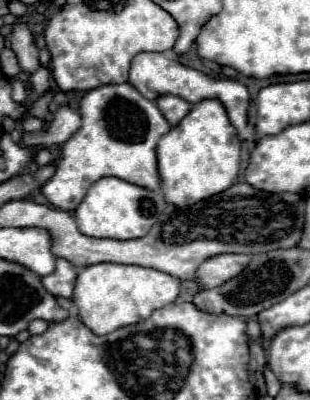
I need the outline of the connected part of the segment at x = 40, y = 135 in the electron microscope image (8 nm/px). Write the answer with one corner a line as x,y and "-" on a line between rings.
60,106
50,122
48,128
38,130
38,132
26,132
22,136
24,146
28,148
52,148
64,144
76,130
80,128
80,116
74,108
70,106

